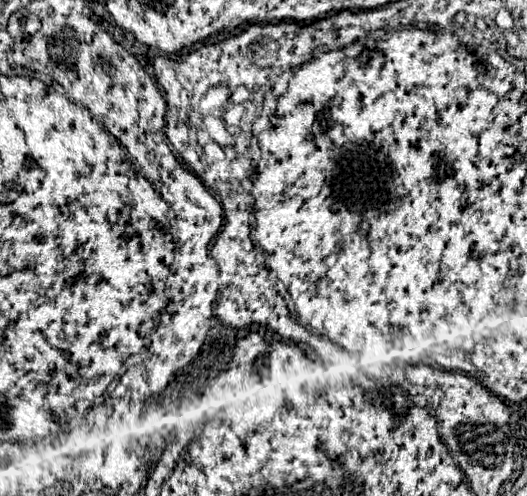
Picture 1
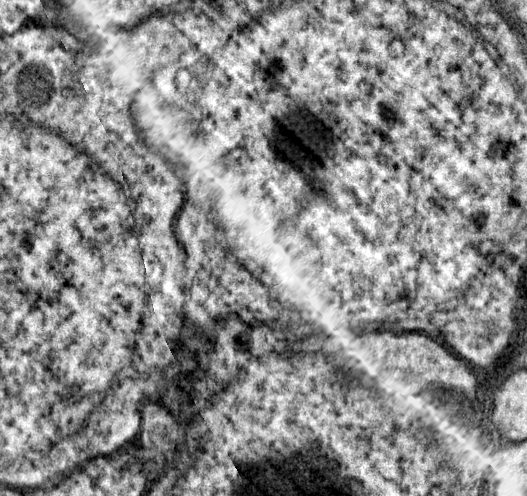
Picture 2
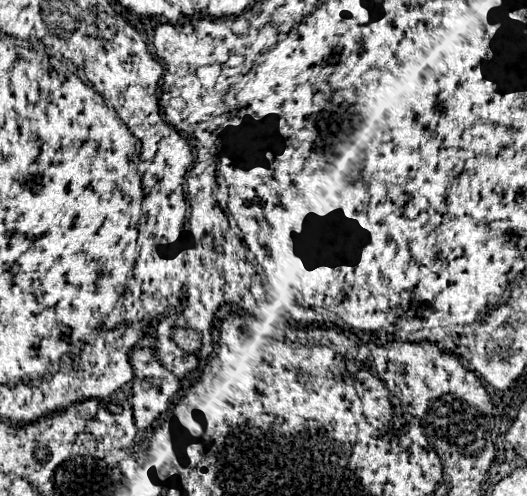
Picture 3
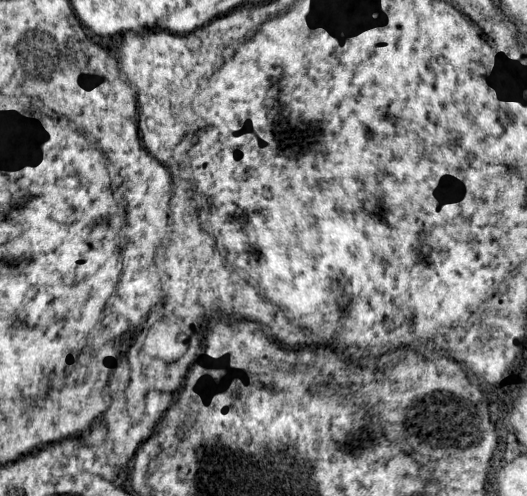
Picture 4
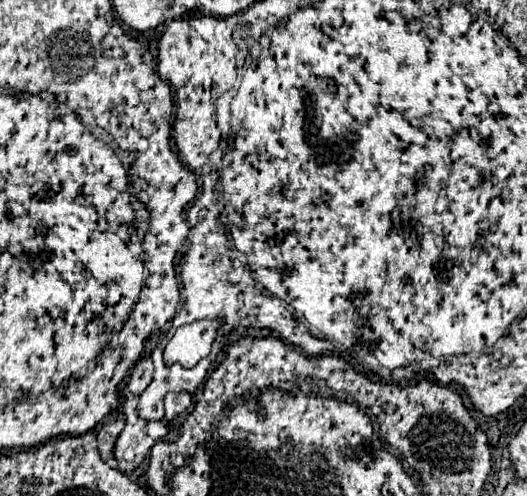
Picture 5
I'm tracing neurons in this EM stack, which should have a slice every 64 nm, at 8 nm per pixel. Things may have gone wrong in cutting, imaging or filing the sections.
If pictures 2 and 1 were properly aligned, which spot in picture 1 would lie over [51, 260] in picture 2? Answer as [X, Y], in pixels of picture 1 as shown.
[76, 247]

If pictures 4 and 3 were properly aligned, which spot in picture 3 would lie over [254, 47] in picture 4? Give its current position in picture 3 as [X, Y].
[313, 22]

